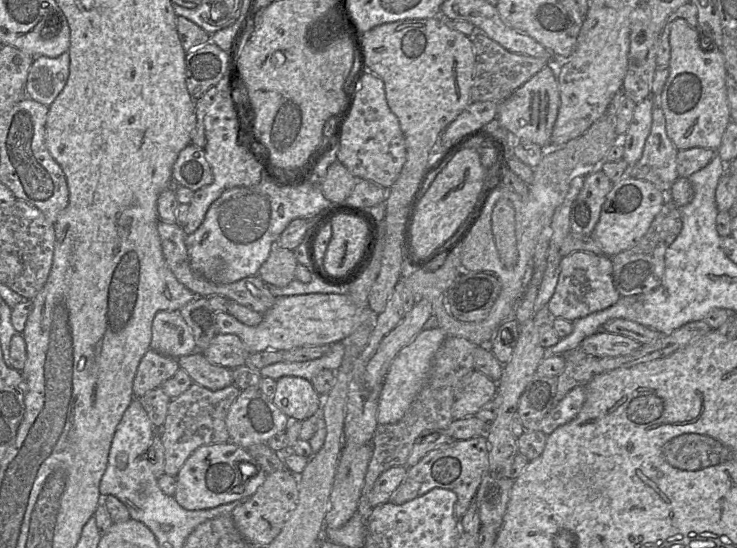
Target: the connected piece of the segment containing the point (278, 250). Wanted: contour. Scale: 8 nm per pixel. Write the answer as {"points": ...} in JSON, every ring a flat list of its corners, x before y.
{"points":[[276,241,272,244,268,259,259,269,258,277,266,285,286,287,296,279,297,265,294,250,288,250]]}

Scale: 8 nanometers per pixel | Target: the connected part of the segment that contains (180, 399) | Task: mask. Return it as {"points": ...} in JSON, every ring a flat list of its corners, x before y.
{"points":[[192,383,185,392,170,400,165,422,160,429,164,447,165,474,176,478,187,458,200,446,230,441,225,419,240,392,241,390,234,384,211,391]]}

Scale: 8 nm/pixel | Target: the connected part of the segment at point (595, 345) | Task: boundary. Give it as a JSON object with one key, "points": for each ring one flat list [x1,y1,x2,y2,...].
{"points":[[603,330,586,337,579,348,587,355,595,357,616,357,628,355,639,349,641,345,629,337]]}

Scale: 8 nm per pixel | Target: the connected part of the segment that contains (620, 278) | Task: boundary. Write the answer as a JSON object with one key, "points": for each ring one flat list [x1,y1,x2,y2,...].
{"points":[[666,201,655,216,644,237,631,249,622,251,613,257,613,282,620,297,629,297,649,293,661,284,665,269,665,253,682,229,679,208]]}

